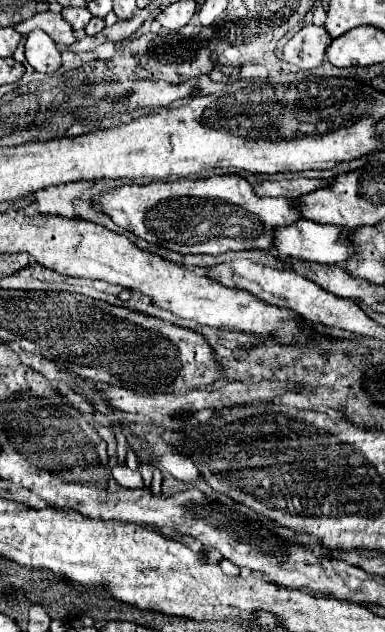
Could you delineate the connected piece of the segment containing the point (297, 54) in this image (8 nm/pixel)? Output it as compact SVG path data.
M303 26L283 48L283 58L297 68L317 68L325 60L325 48L331 36L323 26Z

